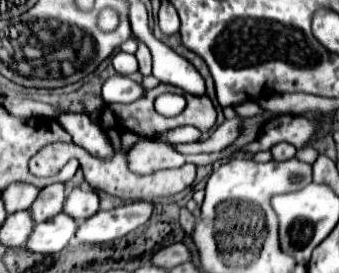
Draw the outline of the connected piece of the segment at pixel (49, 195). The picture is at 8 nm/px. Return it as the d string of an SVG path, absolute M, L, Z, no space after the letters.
M50 184L40 190L38 198L30 206L30 214L34 222L44 222L46 218L52 218L54 214L62 212L62 202L66 200L64 184Z

